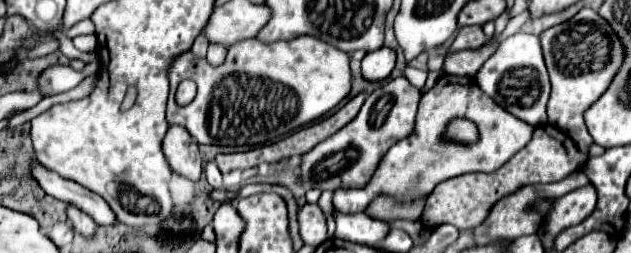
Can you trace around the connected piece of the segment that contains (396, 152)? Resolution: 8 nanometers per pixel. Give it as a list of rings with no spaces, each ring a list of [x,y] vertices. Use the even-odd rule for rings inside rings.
[[[445,74],[429,92],[423,94],[413,134],[389,148],[379,168],[375,170],[373,178],[363,190],[335,192],[333,196],[335,210],[341,214],[357,214],[363,212],[377,194],[391,194],[397,196],[399,200],[411,200],[431,194],[431,190],[447,178],[467,172],[493,172],[533,138],[533,130],[535,130],[533,126],[511,116],[501,106],[497,106],[485,92],[481,92],[475,78]],[[461,116],[473,120],[479,128],[479,142],[475,142],[473,146],[457,146],[441,138],[445,124],[451,118]]]

